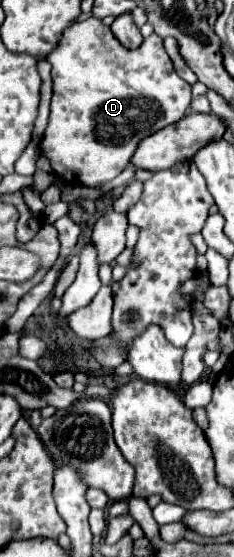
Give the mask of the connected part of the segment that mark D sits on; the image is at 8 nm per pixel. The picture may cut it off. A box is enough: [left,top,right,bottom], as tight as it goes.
[41,18,191,186]

